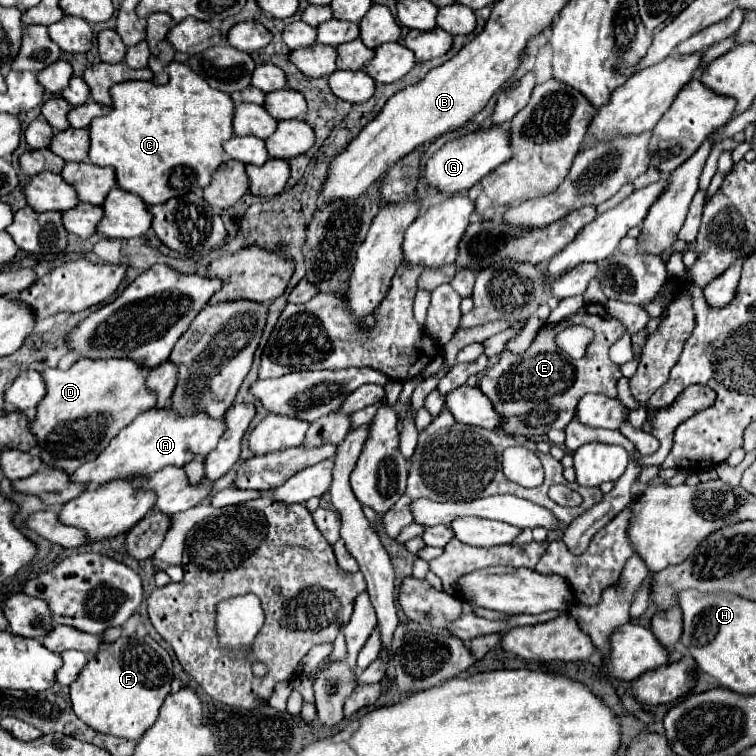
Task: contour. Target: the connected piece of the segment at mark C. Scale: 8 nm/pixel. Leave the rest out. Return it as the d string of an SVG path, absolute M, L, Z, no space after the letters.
M170 62L166 66L166 72L170 76L168 84L164 86L156 86L152 82L120 82L120 84L114 84L110 88L110 96L112 96L112 110L110 114L106 116L100 116L100 118L94 118L88 126L88 132L90 132L90 152L88 152L88 158L92 164L96 166L112 166L116 170L116 180L118 180L118 186L126 192L132 192L132 194L138 194L146 204L154 202L166 202L174 196L182 196L182 194L188 194L188 192L198 192L210 182L210 176L212 172L224 162L224 150L222 150L222 142L226 142L228 138L232 138L232 112L234 112L234 102L230 100L228 94L220 92L220 90L214 90L208 86L208 82L198 76L194 70L190 70L186 64L180 64L180 62Z

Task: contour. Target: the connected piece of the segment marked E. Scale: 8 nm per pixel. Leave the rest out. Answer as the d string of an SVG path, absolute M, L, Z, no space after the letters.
M600 304L584 306L574 316L570 316L568 322L584 324L596 332L596 338L584 358L572 360L556 348L554 334L558 332L558 324L566 324L566 320L562 320L544 326L524 354L516 356L504 350L500 354L500 360L480 380L480 390L502 414L504 432L524 434L528 438L542 436L552 428L566 428L566 424L574 420L578 398L582 398L584 394L594 392L606 394L610 398L616 396L616 382L622 378L622 372L618 364L610 362L608 350L618 338L622 338L622 334L626 334L626 326L622 326L618 318L610 316Z

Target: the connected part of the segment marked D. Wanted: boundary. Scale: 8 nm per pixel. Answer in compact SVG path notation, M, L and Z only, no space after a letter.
M82 358L66 372L58 368L44 370L48 394L38 404L38 412L30 424L36 434L42 460L58 470L72 474L82 462L94 460L118 430L126 428L140 412L154 406L156 398L146 390L146 370L134 360Z

